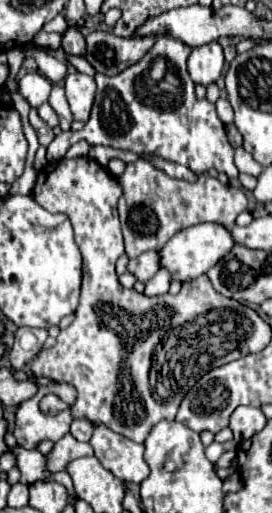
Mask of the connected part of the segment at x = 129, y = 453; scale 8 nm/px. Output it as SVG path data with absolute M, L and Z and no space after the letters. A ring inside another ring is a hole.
M96 428L90 446L94 448L94 456L102 462L102 466L122 482L142 484L142 480L150 474L144 460L144 444L126 440L108 428Z

